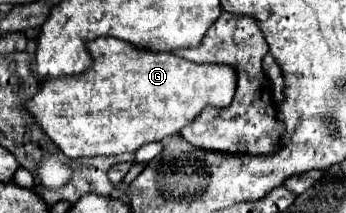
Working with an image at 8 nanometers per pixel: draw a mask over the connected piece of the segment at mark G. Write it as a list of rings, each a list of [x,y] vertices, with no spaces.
[[[116,37],[90,43],[94,69],[66,81],[46,81],[26,103],[38,125],[66,157],[96,157],[134,153],[146,143],[164,141],[190,125],[204,107],[230,107],[238,73],[234,65],[198,65],[174,53],[152,53]]]

